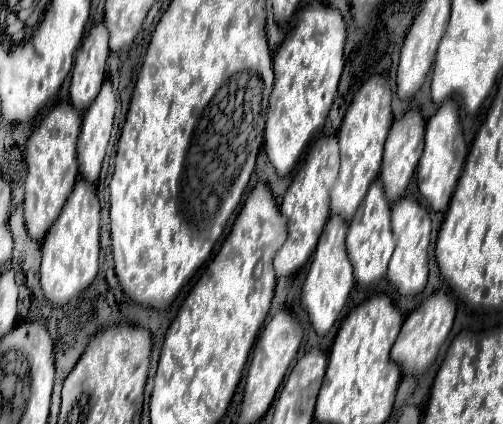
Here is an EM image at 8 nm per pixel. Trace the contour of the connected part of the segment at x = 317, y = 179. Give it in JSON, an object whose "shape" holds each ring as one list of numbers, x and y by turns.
{"shape":[[323,136,319,138,307,152,307,158,299,172,295,174,291,186,285,192,285,198,279,206,281,214,287,218,289,226,289,238,287,242,277,250,273,264,277,278,287,278,293,272,297,272,313,254,317,240,323,232,325,222,329,220,329,190,331,184,335,184,339,174,339,146,335,136]]}

